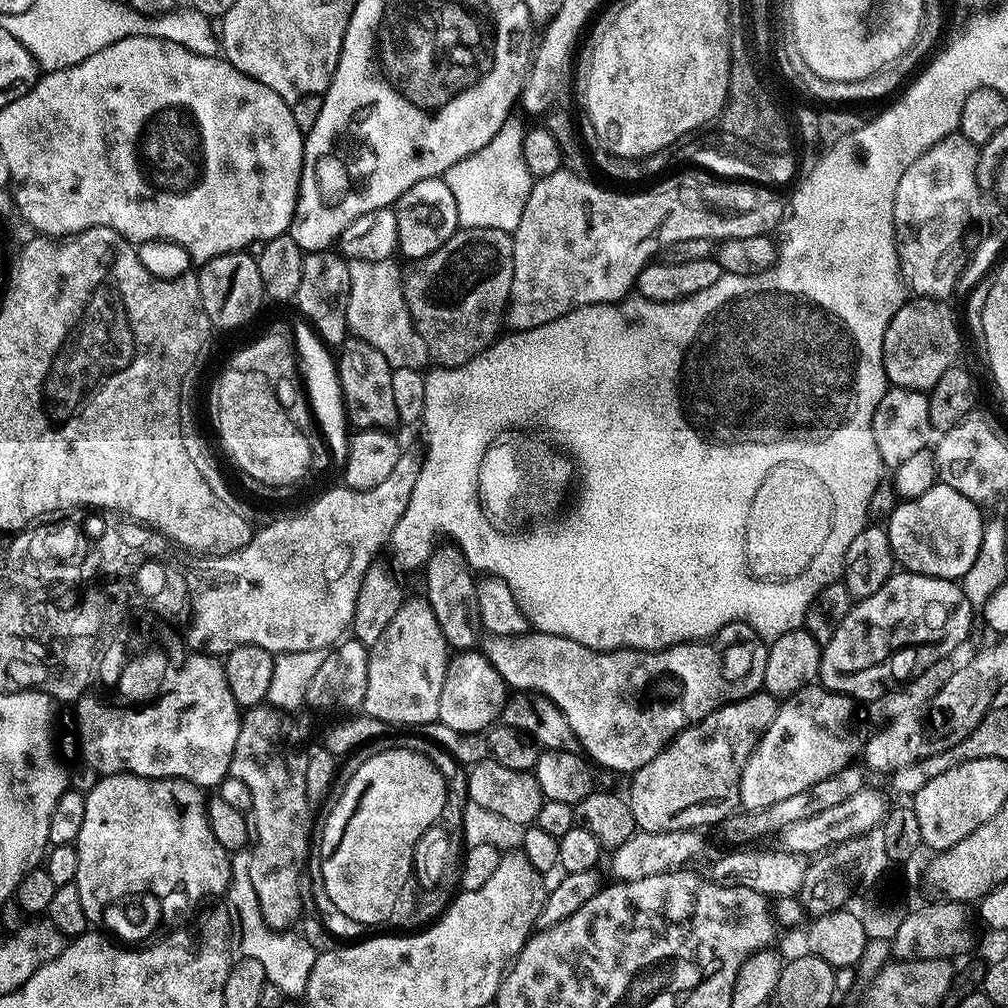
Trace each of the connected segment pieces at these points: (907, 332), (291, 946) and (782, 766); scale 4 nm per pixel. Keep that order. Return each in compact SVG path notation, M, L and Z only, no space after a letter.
M912 298L900 307L884 340L884 368L897 388L928 392L957 363L960 356L960 328L951 303Z
M247 851L237 852L232 856L230 879L232 885L228 888L228 900L236 907L234 916L238 921L241 953L254 958L254 962L262 962L262 970L266 970L268 983L278 986L285 998L303 997L307 993L308 979L318 955L316 949L295 931L277 930L264 921L262 910L258 906L258 894L254 894L254 886L250 882L250 856Z
M809 686L798 690L779 705L775 718L763 729L764 737L755 741L752 756L746 762L740 779L740 803L746 809L767 810L783 805L789 800L805 795L808 789L818 786L818 782L828 780L843 768L849 767L852 760L861 755L862 736L856 733L857 701L840 692L831 692L823 686Z

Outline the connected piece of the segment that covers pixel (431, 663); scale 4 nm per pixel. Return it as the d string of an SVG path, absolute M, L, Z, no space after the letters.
M405 599L383 630L382 636L370 648L363 715L381 719L389 726L427 726L439 721L438 706L449 659L448 643L427 599Z

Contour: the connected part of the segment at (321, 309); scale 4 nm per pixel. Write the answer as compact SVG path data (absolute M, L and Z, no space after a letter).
M321 250L305 255L302 278L294 297L295 303L300 303L300 308L304 311L303 319L312 325L316 335L329 346L343 345L344 335L349 335L350 332L348 295L352 275L348 269L349 261L343 255L333 252Z

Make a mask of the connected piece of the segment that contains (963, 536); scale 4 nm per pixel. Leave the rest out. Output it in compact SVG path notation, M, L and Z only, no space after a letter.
M943 482L936 483L918 498L897 503L886 518L886 531L897 565L923 576L960 582L978 558L982 546L986 516L980 510L979 503Z

